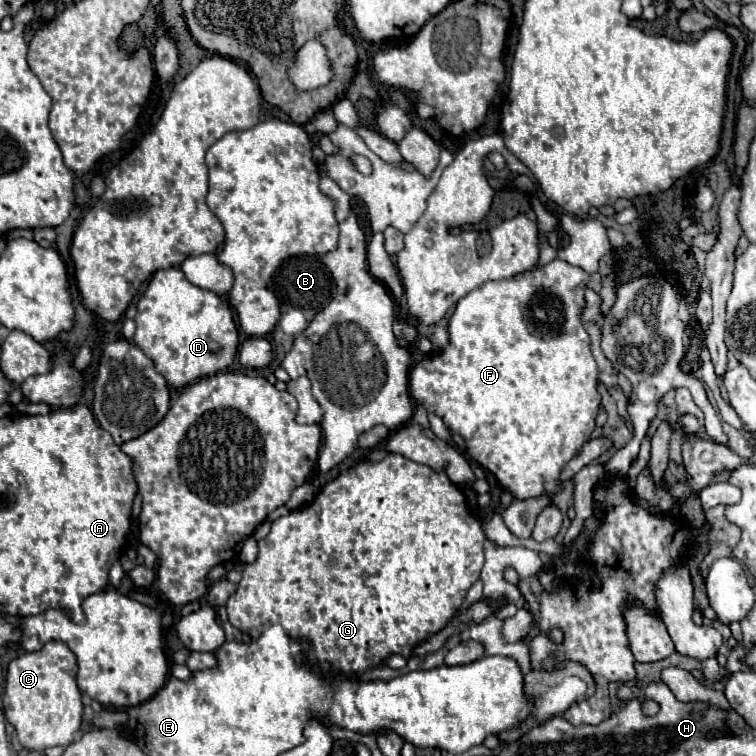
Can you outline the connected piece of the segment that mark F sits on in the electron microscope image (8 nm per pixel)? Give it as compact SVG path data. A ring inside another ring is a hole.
M555 258L553 262L549 262L547 266L543 266L539 270L523 272L523 274L517 274L509 280L497 280L497 282L483 284L481 288L469 292L465 298L461 298L457 302L457 308L455 308L455 312L449 320L449 346L439 356L435 356L433 360L419 362L409 374L411 396L419 404L423 404L427 410L437 412L443 418L443 422L463 438L469 456L475 458L481 466L485 466L497 478L501 488L505 492L509 492L515 500L539 498L543 494L553 498L555 494L559 494L561 486L563 486L563 482L559 480L563 468L567 466L567 462L571 458L575 458L581 452L583 444L587 444L591 432L595 430L595 416L597 416L597 410L599 410L599 404L601 404L601 396L597 392L599 370L597 370L597 364L595 364L595 360L591 356L591 350L589 350L589 334L585 332L585 328L579 320L581 308L585 304L583 292L585 292L587 280L589 280L589 274L585 270L575 268L575 266Z

